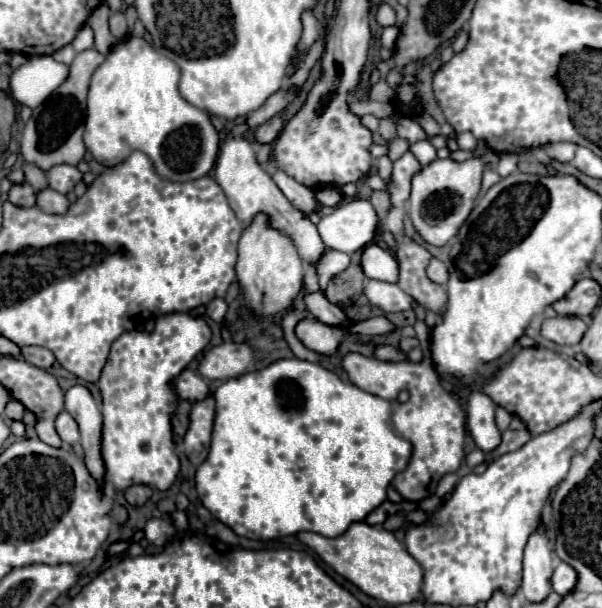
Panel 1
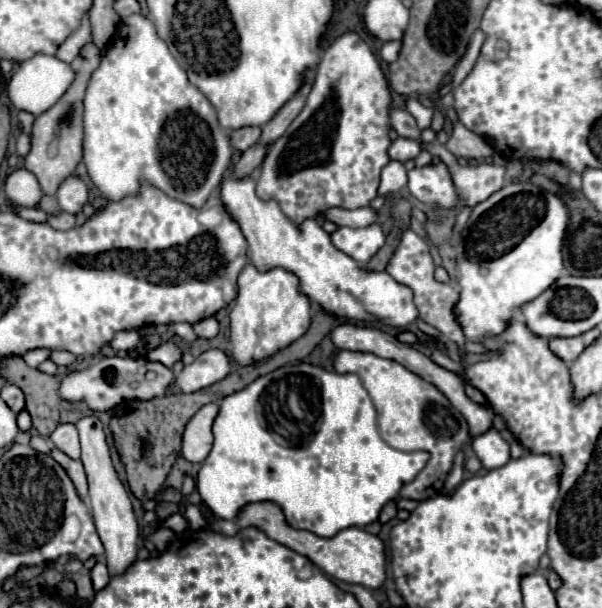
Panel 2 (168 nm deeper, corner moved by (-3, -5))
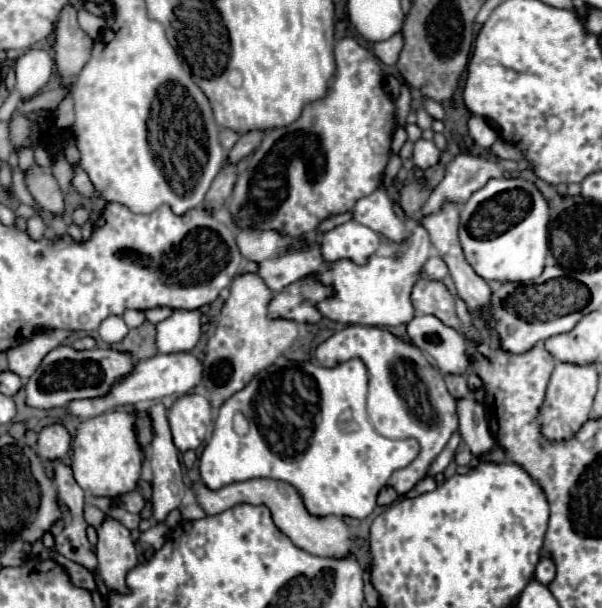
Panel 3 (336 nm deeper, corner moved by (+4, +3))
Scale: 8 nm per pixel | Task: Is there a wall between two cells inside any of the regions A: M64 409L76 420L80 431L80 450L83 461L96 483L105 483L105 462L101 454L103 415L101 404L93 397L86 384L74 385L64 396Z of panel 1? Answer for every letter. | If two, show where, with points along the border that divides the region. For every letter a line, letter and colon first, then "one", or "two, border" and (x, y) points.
A: one

